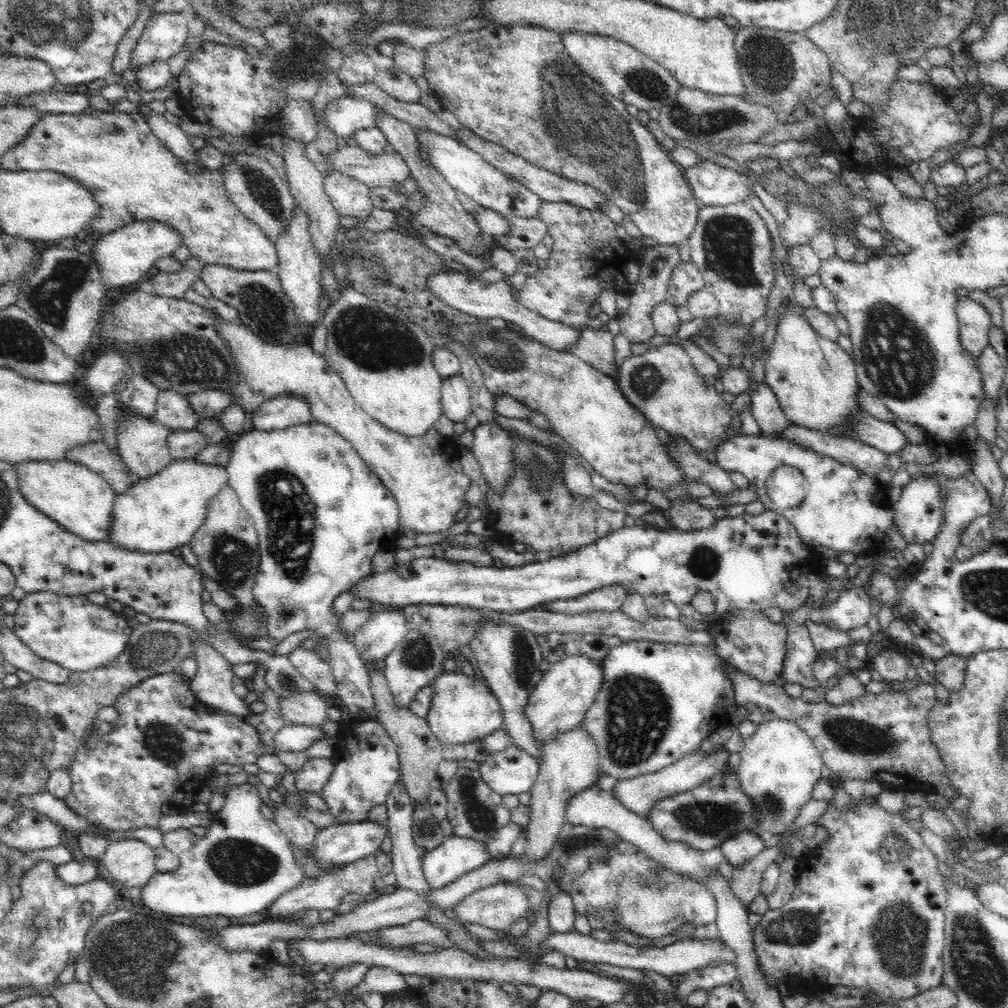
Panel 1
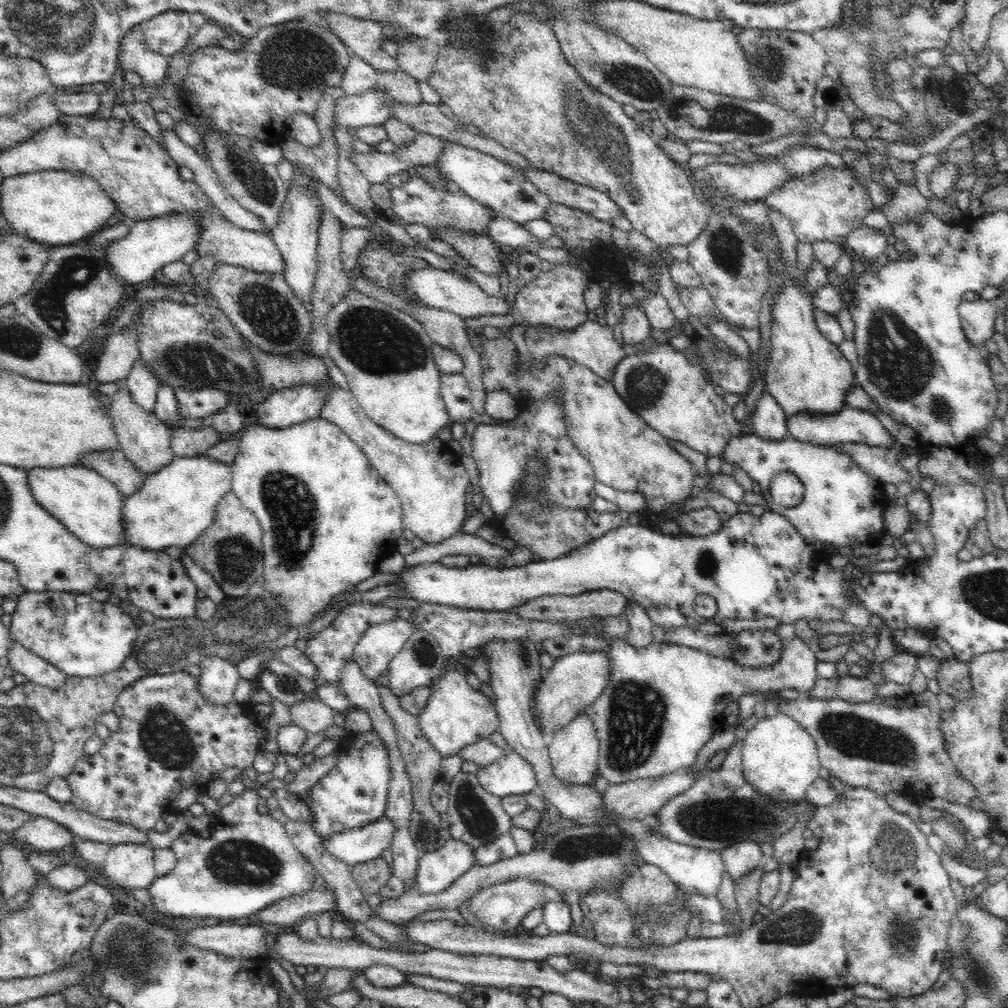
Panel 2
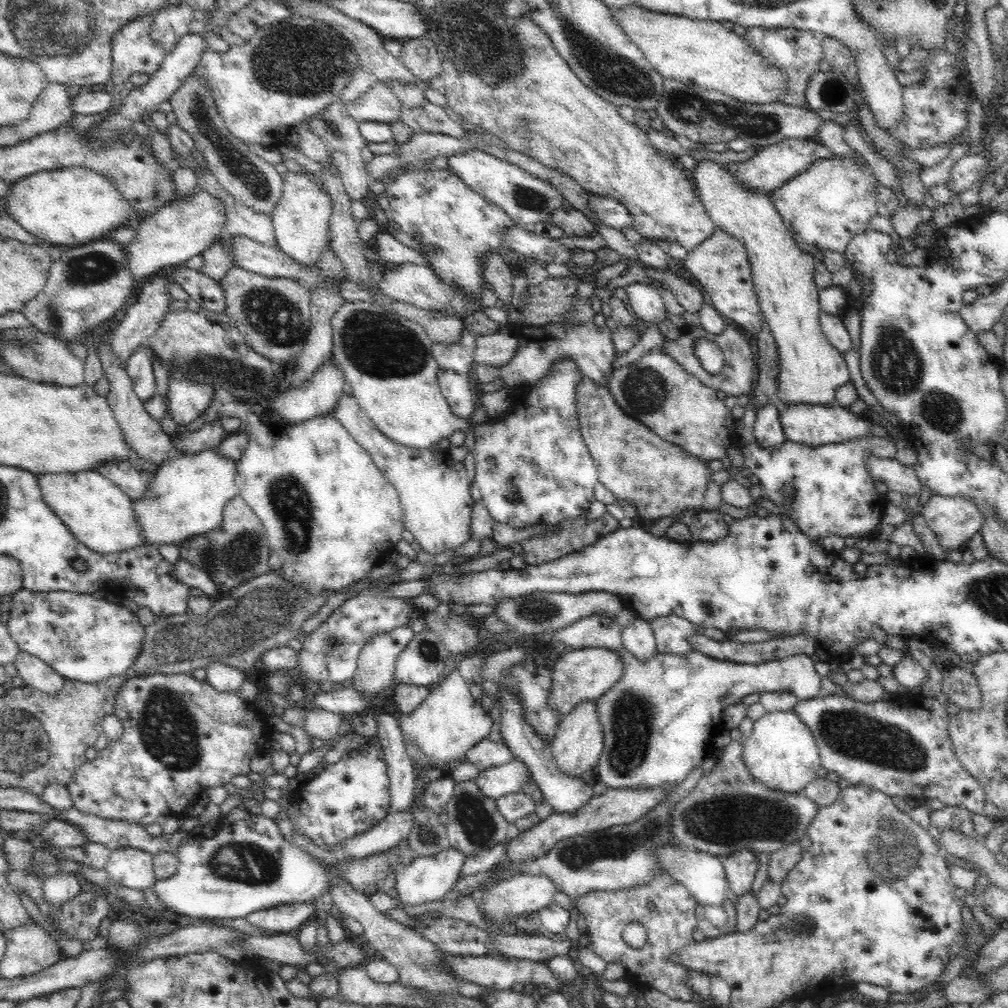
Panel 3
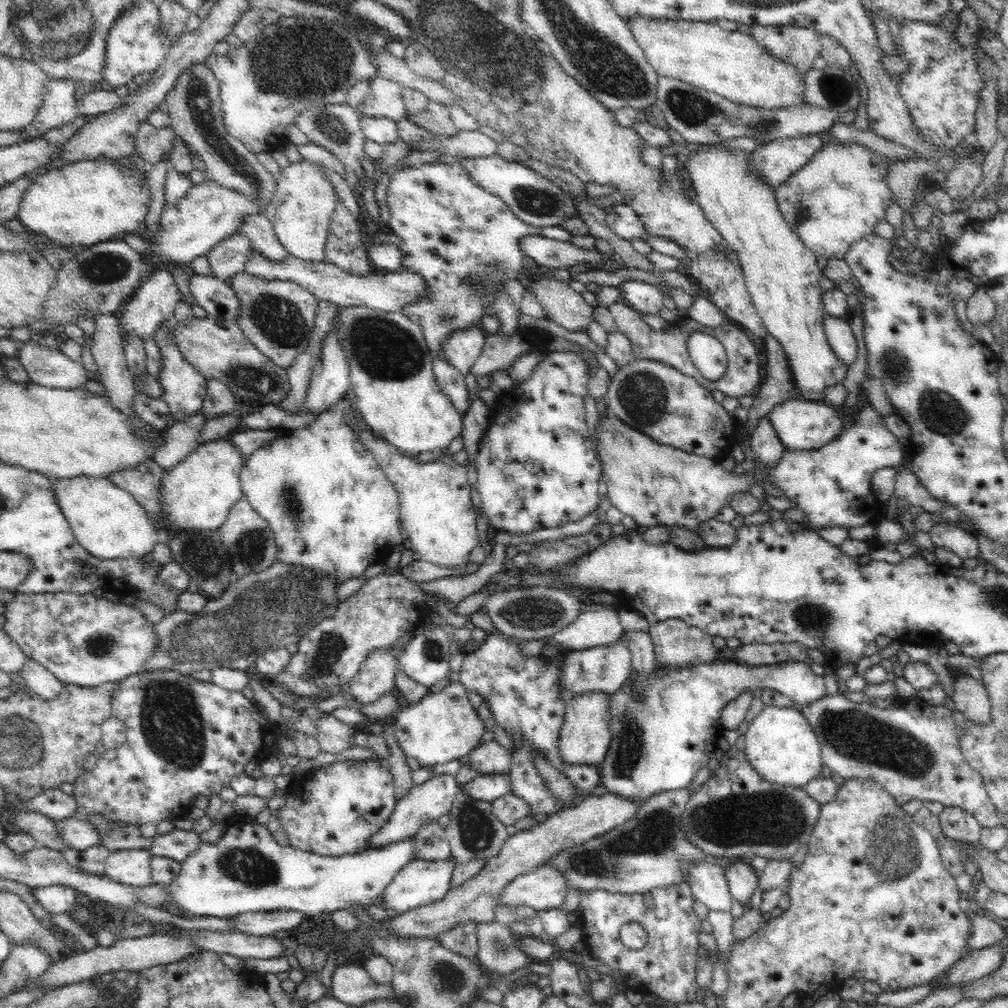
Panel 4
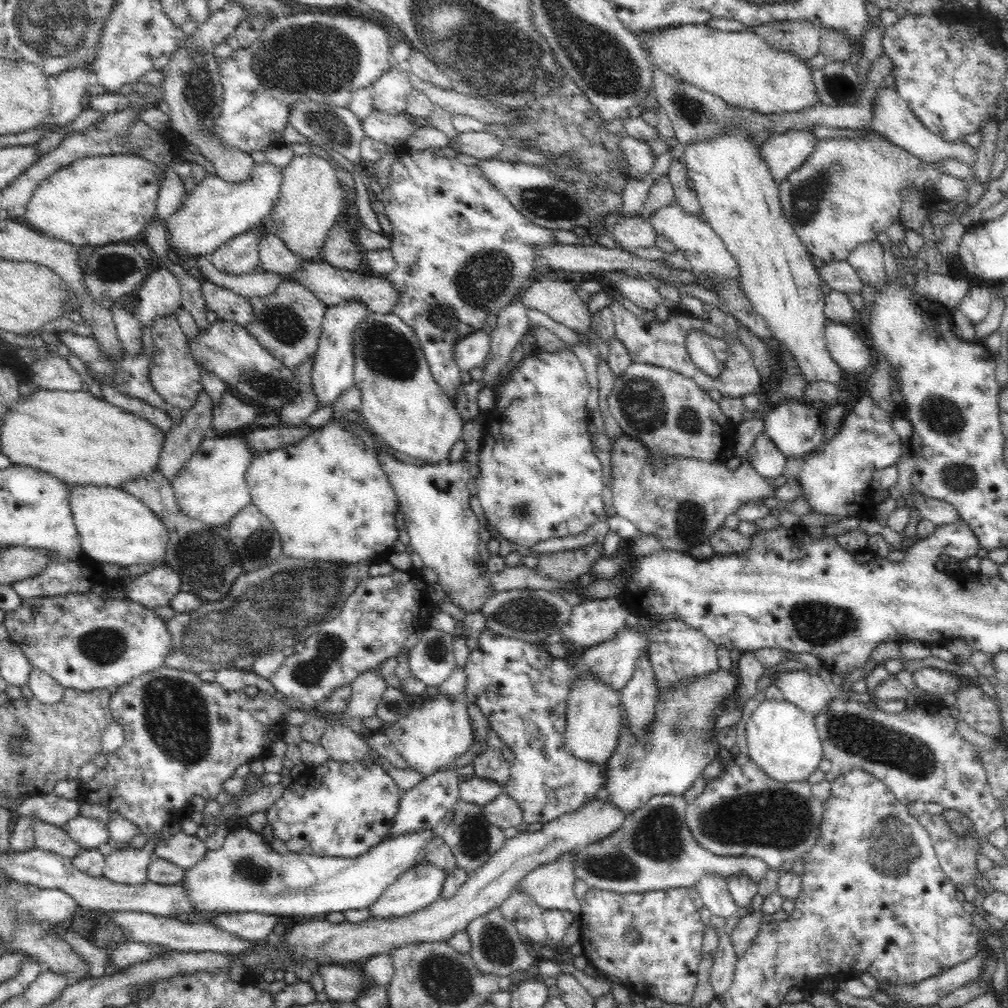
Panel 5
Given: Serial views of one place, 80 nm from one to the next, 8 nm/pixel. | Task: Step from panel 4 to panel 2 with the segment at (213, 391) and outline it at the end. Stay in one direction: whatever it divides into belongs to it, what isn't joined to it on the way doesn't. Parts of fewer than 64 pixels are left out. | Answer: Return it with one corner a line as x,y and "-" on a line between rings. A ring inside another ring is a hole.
318,418
299,422
298,424
286,427
272,429
260,424
257,420
252,421
248,426
242,425
238,432
240,450
235,456
234,462
231,465
231,483
232,492
241,500
241,503
254,516
258,518
264,536
264,570
263,580
268,592
275,594
275,599
278,604
281,604
281,609
284,612
283,618
289,626
302,626
308,620
314,618
313,614
320,612
322,608
326,608
330,604
333,596
354,588
356,583
370,578
377,571
377,564
386,557
387,554
394,553
395,543
402,536
403,528
403,510
401,502
396,494
396,491
381,478
380,473
374,468
364,452
334,423
329,420

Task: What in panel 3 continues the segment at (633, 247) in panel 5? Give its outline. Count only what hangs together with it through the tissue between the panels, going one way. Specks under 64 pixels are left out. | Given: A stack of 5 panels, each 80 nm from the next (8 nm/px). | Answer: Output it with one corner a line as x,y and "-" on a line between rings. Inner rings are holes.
590,193
590,207
594,209
596,218
609,228
614,228
619,232
634,230
634,219
632,213
614,198
605,198
603,195

